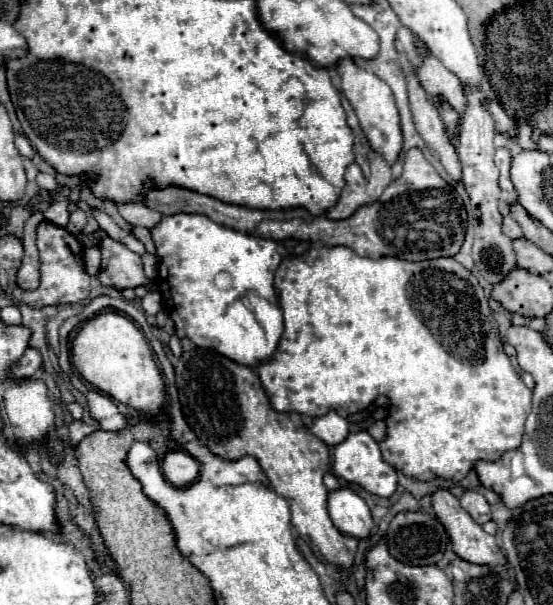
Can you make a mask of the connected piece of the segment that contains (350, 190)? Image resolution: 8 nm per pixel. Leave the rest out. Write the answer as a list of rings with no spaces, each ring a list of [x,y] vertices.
[[[356,163],[348,165],[344,181],[346,181],[346,185],[344,185],[344,189],[340,193],[338,203],[326,211],[328,219],[346,219],[358,207],[370,203],[370,197],[366,193],[366,179],[364,179],[364,175],[362,175],[362,171],[360,171],[360,167]]]

